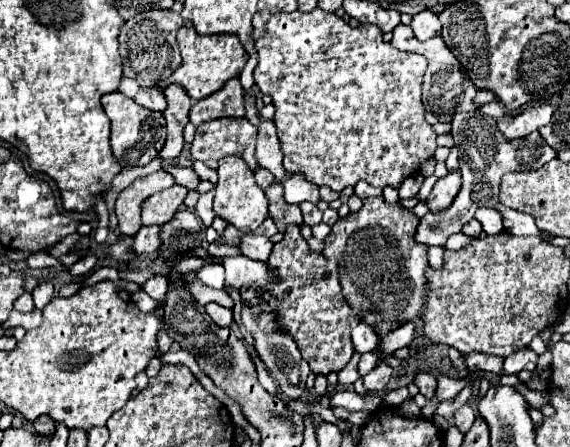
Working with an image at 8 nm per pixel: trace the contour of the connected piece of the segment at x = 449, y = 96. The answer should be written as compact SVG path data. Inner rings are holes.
M398 24L392 34L394 34L394 38L392 38L390 44L396 50L416 52L416 54L422 54L428 60L428 70L426 70L424 82L422 82L422 102L424 102L424 108L428 112L436 114L440 120L450 120L458 112L474 112L478 108L478 104L474 102L476 86L470 82L468 74L462 70L462 64L446 48L446 44L442 42L440 36L434 36L434 38L430 38L426 42L420 42L418 38L408 36L408 34L412 34L412 30L406 24Z

